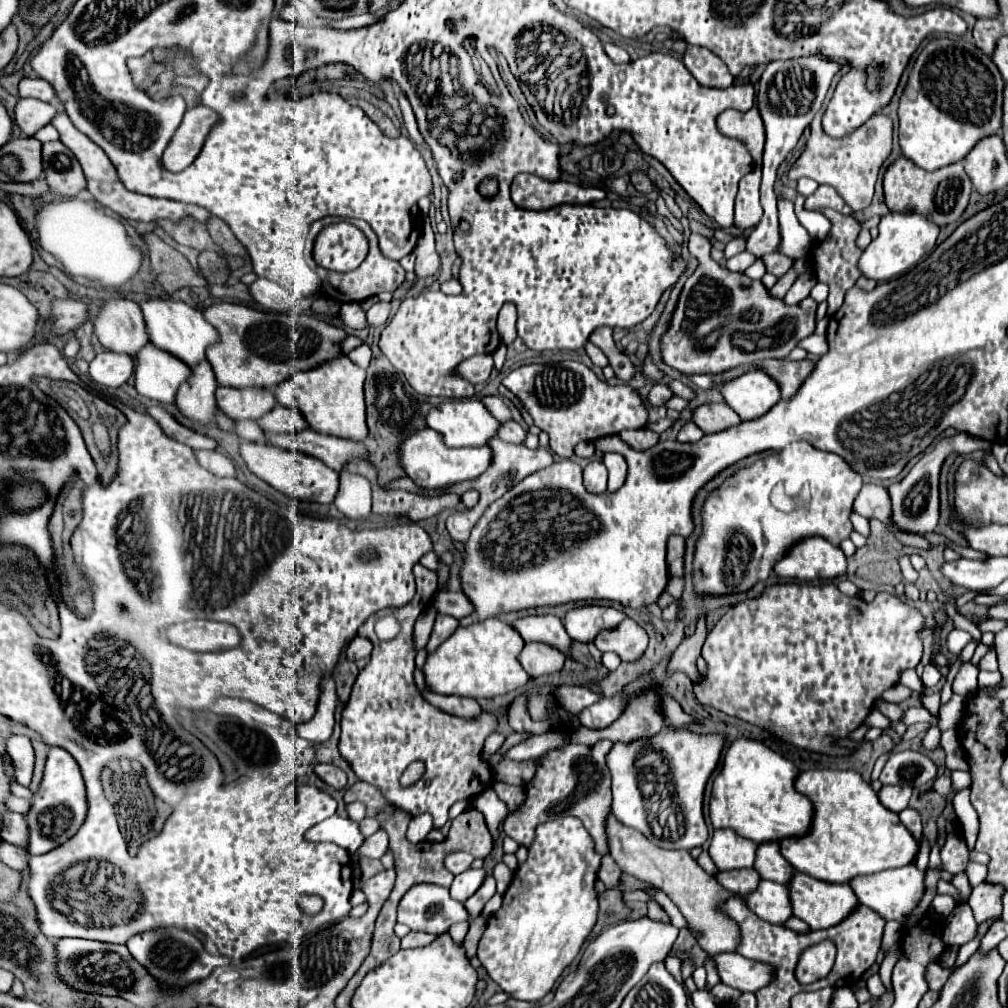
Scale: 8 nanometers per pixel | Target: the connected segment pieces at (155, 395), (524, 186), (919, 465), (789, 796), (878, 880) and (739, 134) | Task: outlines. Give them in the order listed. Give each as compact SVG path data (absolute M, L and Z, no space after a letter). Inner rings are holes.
M146 344L136 354L136 390L156 402L174 402L174 394L182 382L192 374L192 370L168 352L158 350L154 344Z
M518 174L512 182L512 200L524 210L548 210L560 204L588 204L588 196L600 192L590 188L588 192L578 192L572 182L548 182L532 174Z
M956 434L954 438L938 442L936 448L926 452L902 480L888 486L888 494L890 494L890 502L892 502L894 528L904 530L904 532L912 532L912 534L928 534L936 528L936 524L938 524L938 474L940 474L940 466L944 462L944 458L952 450L956 454L966 454L966 434ZM912 494L916 498L910 502Z
M736 738L728 746L726 762L712 784L712 796L708 802L712 826L732 828L756 844L806 834L814 808L806 796L794 790L796 776L798 768L766 744L750 738Z
M914 864L902 866L902 868L892 868L892 870L882 870L878 874L856 876L848 884L862 904L870 906L886 920L900 920L902 924L906 922L906 916L918 906L918 902L924 896L924 890L926 890L924 888L924 872L920 872Z
M752 108L748 112L726 110L722 116L718 116L718 128L730 138L738 138L746 142L755 166L761 165L765 131L758 108Z

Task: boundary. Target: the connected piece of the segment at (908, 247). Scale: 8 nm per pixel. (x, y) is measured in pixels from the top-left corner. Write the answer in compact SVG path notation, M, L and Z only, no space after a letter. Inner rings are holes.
M890 212L886 216L882 216L878 230L880 230L878 238L870 242L870 246L864 250L864 254L860 258L862 274L866 278L878 280L878 282L888 282L892 278L898 278L906 270L916 266L920 262L920 258L924 258L936 246L936 238L940 232L938 226L932 220L928 220L926 216L904 214L904 212Z

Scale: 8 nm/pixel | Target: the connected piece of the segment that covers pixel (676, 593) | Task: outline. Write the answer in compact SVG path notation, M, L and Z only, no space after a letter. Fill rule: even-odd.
M670 576L665 592L669 593L676 600L680 599L684 589L682 578Z

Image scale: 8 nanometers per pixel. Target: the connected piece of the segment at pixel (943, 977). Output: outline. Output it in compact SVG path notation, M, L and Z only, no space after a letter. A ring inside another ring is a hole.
M932 962L926 970L926 980L928 982L929 989L940 991L954 971L954 967L944 968L939 963Z

